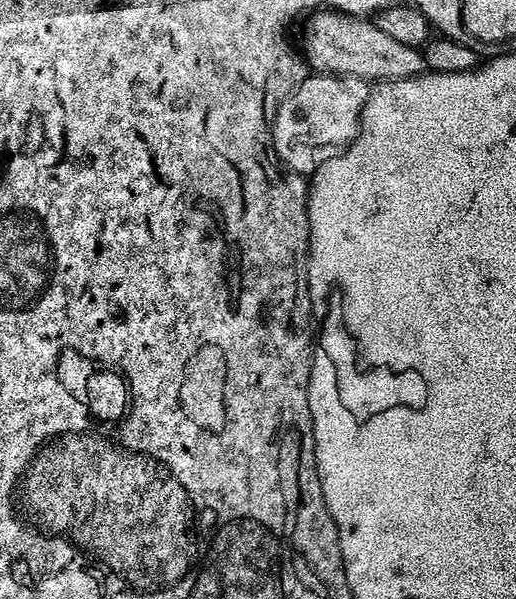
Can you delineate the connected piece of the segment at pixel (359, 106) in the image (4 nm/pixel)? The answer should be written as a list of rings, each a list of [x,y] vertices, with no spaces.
[[[317,77],[306,82],[296,100],[297,108],[293,111],[289,132],[286,135],[278,134],[275,139],[275,151],[282,164],[294,175],[309,177],[318,167],[356,143],[370,94],[370,84],[364,79]]]

